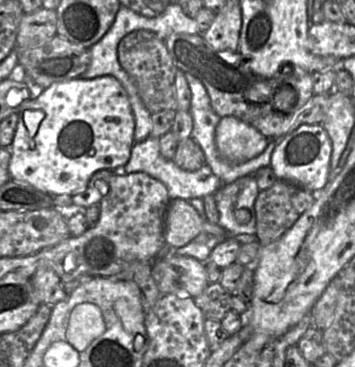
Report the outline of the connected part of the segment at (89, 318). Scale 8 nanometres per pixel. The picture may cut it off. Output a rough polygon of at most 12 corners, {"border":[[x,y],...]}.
{"border":[[76,305],[65,339],[85,350],[105,331],[99,306]]}

